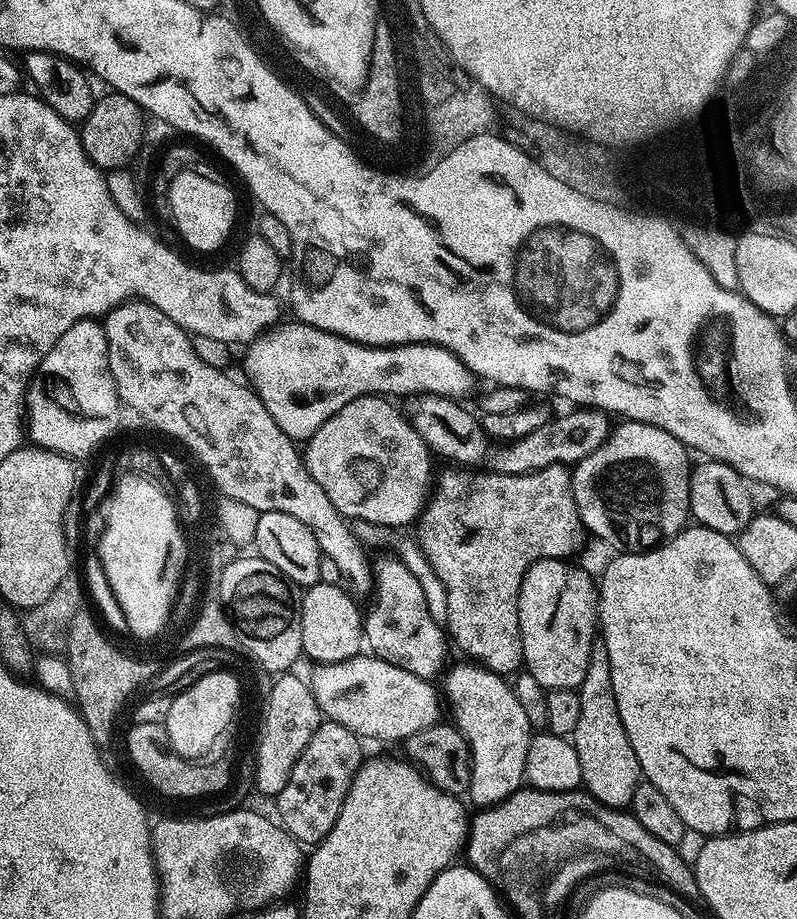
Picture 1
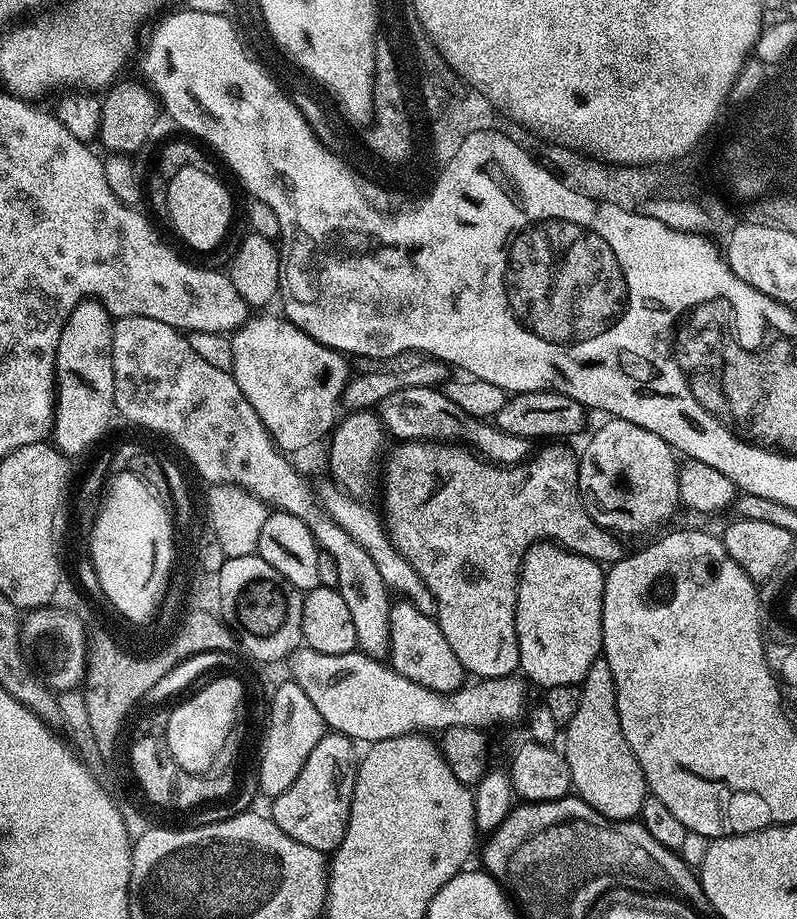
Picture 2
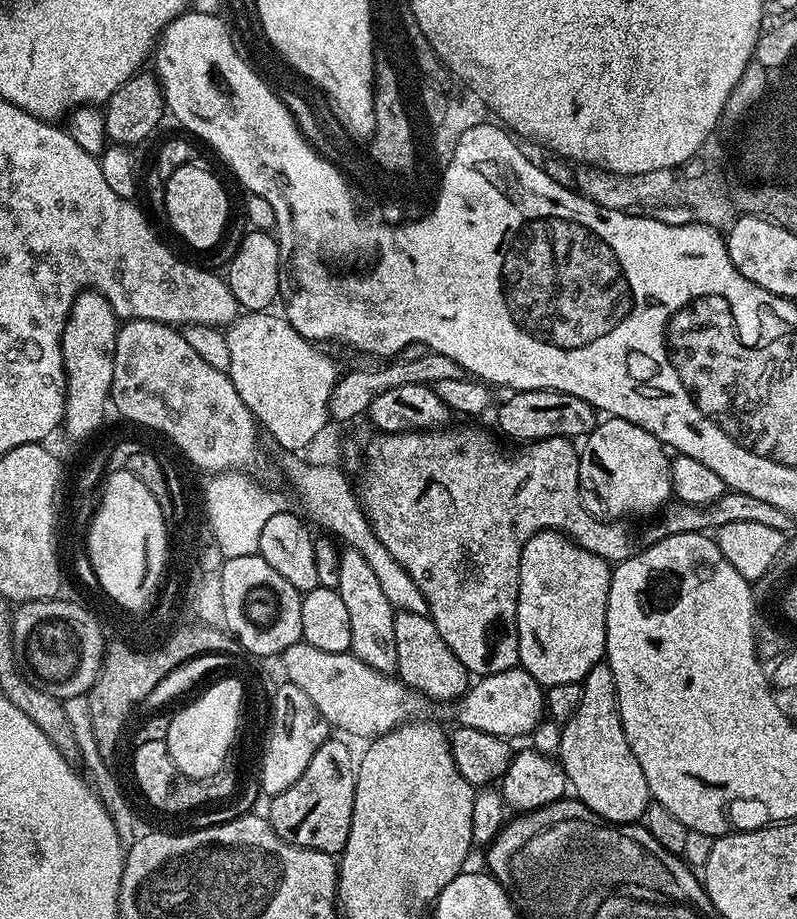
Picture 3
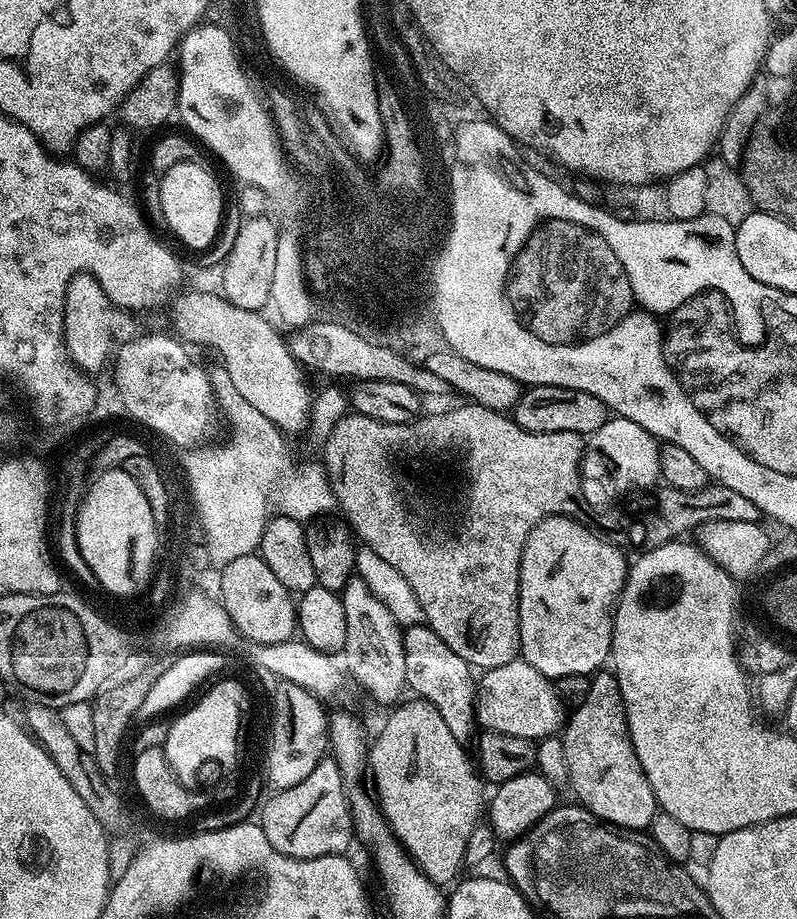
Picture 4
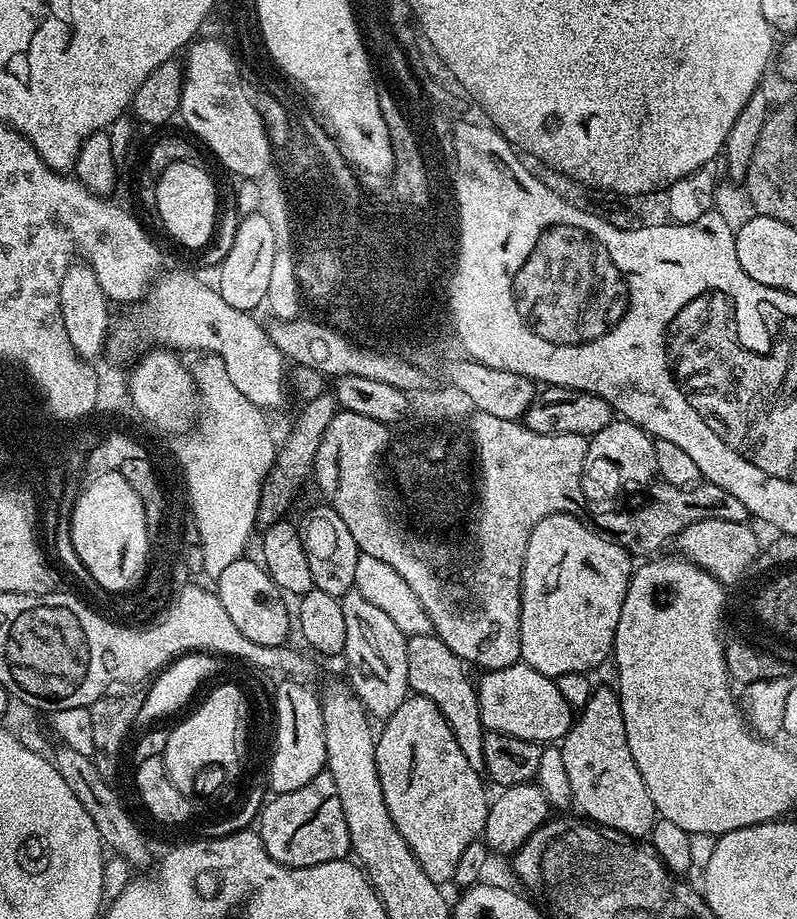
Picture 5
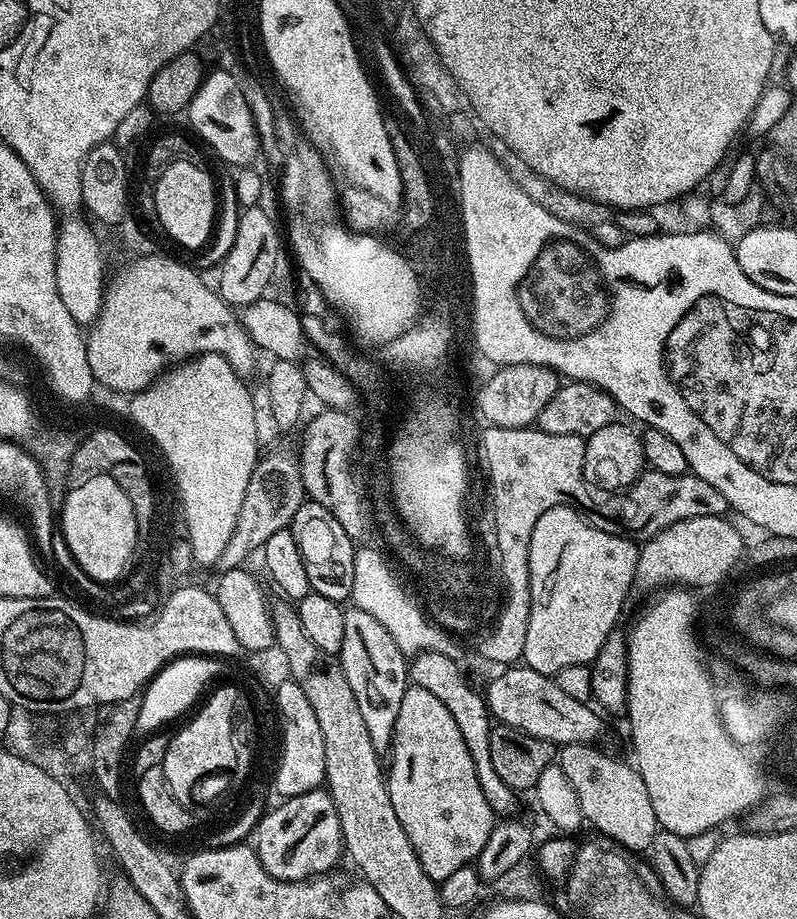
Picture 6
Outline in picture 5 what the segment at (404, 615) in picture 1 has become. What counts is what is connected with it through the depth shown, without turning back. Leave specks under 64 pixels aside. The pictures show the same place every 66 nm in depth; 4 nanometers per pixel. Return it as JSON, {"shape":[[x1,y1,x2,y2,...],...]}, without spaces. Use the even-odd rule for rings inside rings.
{"shape":[[429,634,427,636,410,636,406,646,406,678,408,687,415,695,430,698,438,710,442,710,442,718,454,730,454,738,458,742,458,750,466,754,466,762,474,766,474,770,483,773,483,740,486,733,482,714,480,713,480,703,476,697,476,688,468,681,469,669,463,660,442,642,439,636]]}

